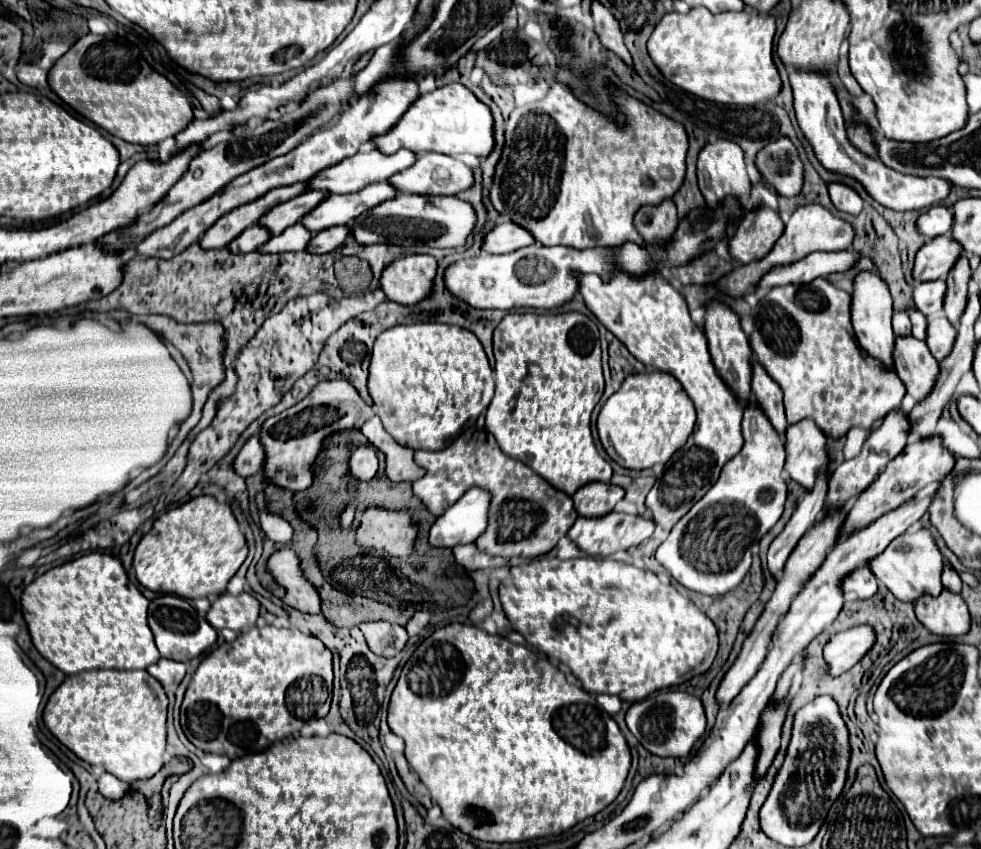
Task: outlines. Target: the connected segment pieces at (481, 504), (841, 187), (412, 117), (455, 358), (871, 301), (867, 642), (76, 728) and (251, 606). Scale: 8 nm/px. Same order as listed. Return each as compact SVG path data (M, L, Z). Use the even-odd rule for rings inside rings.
M473 487L455 505L451 505L431 527L429 545L457 547L475 543L487 529L489 491Z
M829 183L829 195L839 211L857 215L863 209L863 199L859 197L859 193L845 183Z
M449 83L431 93L421 95L411 109L399 119L399 123L385 135L373 139L375 147L383 153L395 153L399 149L409 149L417 155L437 151L443 155L471 153L479 159L489 157L495 147L493 137L493 115L485 103L481 103L465 85Z
M441 323L399 325L383 331L373 345L367 385L373 397L375 413L381 417L385 431L399 445L415 451L441 451L449 447L461 431L475 425L477 417L489 407L495 391L493 371L479 339L467 329Z
M861 271L853 279L853 293L851 293L851 325L855 329L855 337L859 345L873 357L877 357L885 367L893 367L891 351L895 333L891 329L891 297L889 287L881 281L877 271Z
M869 625L835 633L835 637L831 637L823 649L831 675L841 675L861 661L861 657L865 657L865 653L869 653L873 647L873 641L877 641L877 637L873 637L873 629L869 629Z
M81 671L69 675L49 697L43 721L79 759L109 771L99 777L99 793L105 799L123 799L129 783L149 779L163 767L167 695L147 671Z
M223 593L213 601L207 619L215 629L227 627L233 631L243 631L255 625L259 617L259 607L259 601L249 593Z

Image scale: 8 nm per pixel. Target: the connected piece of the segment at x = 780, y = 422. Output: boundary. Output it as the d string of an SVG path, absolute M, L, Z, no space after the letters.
M753 361L753 397L761 409L765 409L765 415L777 433L783 435L787 429L787 419L783 411L781 387L769 377L769 373L765 373L765 367L757 361Z

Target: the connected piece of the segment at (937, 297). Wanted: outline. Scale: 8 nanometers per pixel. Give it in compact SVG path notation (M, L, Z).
M937 279L937 281L919 283L919 285L913 289L913 303L915 303L915 307L917 307L925 317L931 317L931 315L935 315L935 313L941 311L943 295L945 295L945 281Z

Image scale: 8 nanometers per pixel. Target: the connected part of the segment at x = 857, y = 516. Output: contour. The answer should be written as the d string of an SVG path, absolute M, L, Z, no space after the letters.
M921 439L921 441L913 441L909 443L887 467L885 471L877 477L877 481L873 481L873 485L869 485L869 489L865 489L865 493L861 493L861 497L857 497L857 501L853 503L853 507L849 509L845 521L841 523L841 537L843 535L851 535L855 531L861 531L861 527L871 525L877 517L901 507L905 501L913 499L913 495L923 489L929 483L941 481L955 465L955 455L949 453L947 449L943 449L941 439Z

